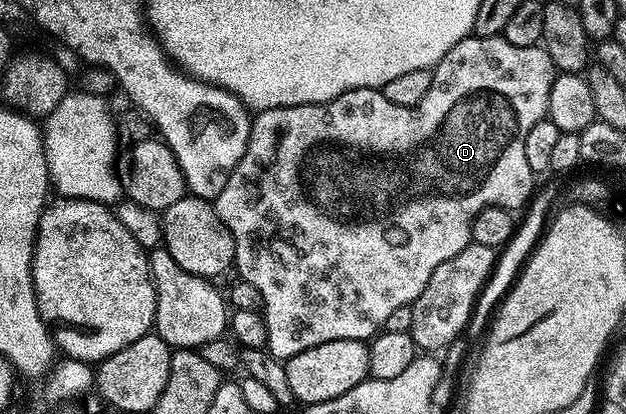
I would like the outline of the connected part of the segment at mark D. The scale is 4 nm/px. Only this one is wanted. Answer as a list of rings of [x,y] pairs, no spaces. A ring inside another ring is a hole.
[[[472,35],[454,45],[434,66],[433,87],[429,87],[425,99],[413,107],[397,107],[397,103],[389,103],[389,99],[385,99],[383,92],[378,89],[354,89],[316,105],[258,110],[251,123],[249,147],[245,147],[241,163],[233,167],[229,183],[225,183],[221,195],[215,197],[213,204],[221,223],[229,227],[235,240],[234,268],[239,269],[238,276],[253,283],[259,292],[261,312],[267,328],[266,352],[272,357],[286,359],[301,351],[309,351],[309,347],[337,339],[370,342],[383,329],[385,319],[389,319],[391,312],[397,311],[397,307],[415,304],[421,291],[425,291],[425,283],[429,283],[429,275],[433,275],[433,271],[441,267],[445,259],[453,259],[457,251],[472,244],[471,224],[486,205],[500,205],[512,211],[522,210],[531,201],[537,185],[536,174],[531,172],[525,159],[525,139],[533,123],[547,117],[549,91],[556,76],[553,59],[549,59],[547,50],[539,45],[513,47],[513,43],[501,35]]]

